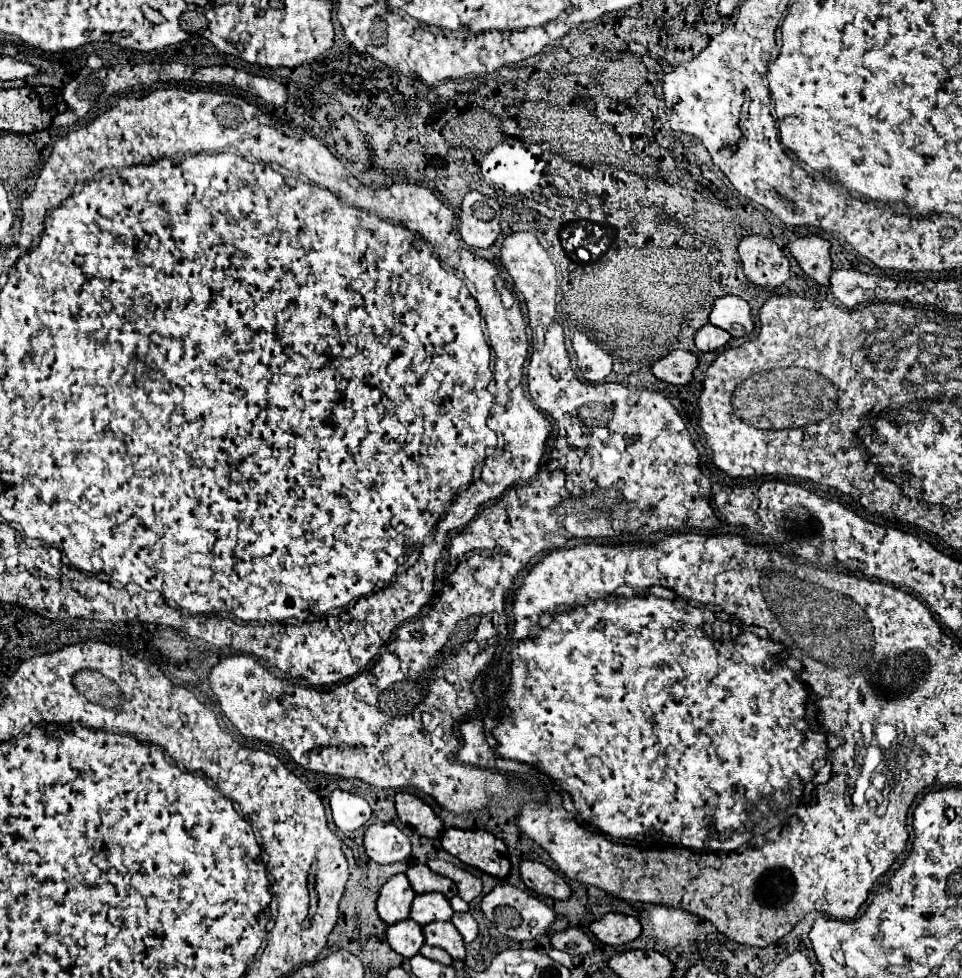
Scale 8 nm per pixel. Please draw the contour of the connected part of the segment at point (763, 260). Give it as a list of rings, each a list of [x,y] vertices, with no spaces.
[[[745,236],[739,244],[745,276],[767,288],[777,288],[789,280],[789,260],[783,250],[765,236]]]

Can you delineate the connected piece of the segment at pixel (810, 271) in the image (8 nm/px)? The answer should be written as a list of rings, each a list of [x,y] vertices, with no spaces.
[[[805,236],[791,242],[789,252],[799,262],[801,270],[821,286],[829,286],[831,268],[831,244],[819,236]]]

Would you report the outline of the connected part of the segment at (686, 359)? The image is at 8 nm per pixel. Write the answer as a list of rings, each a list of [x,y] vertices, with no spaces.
[[[673,350],[665,358],[657,360],[651,372],[669,384],[689,384],[693,372],[699,366],[699,358],[687,350]]]

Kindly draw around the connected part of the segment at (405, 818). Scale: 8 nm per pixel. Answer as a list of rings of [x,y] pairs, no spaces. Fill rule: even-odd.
[[[399,792],[395,796],[395,806],[397,806],[397,814],[399,814],[401,822],[405,826],[411,826],[413,830],[417,830],[421,836],[433,840],[443,834],[443,830],[445,830],[443,822],[431,810],[431,806],[427,802],[423,802],[419,796]]]

